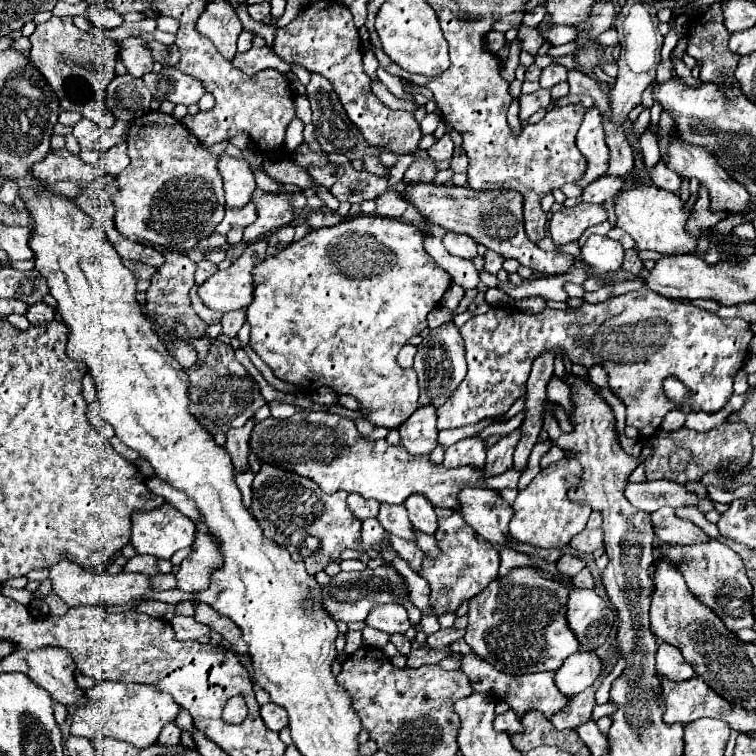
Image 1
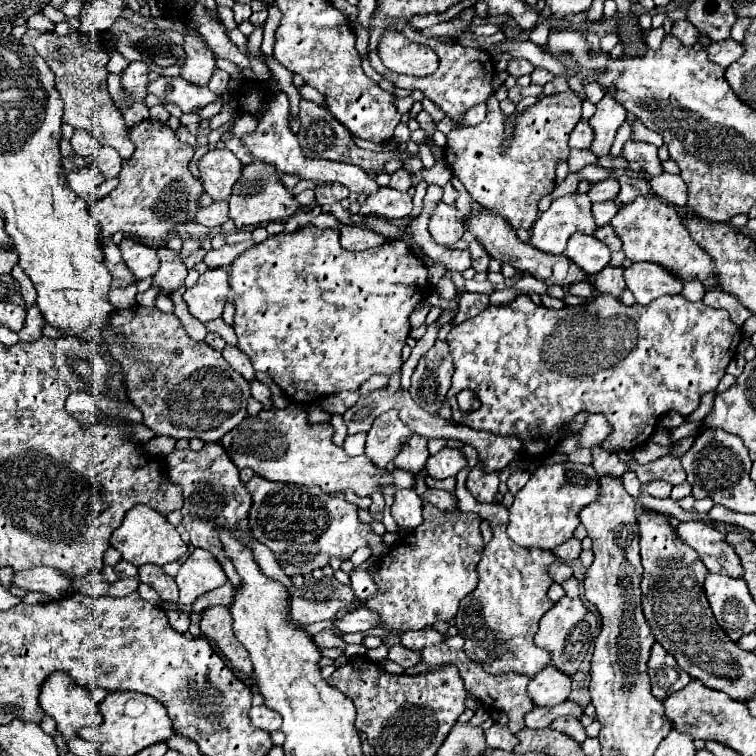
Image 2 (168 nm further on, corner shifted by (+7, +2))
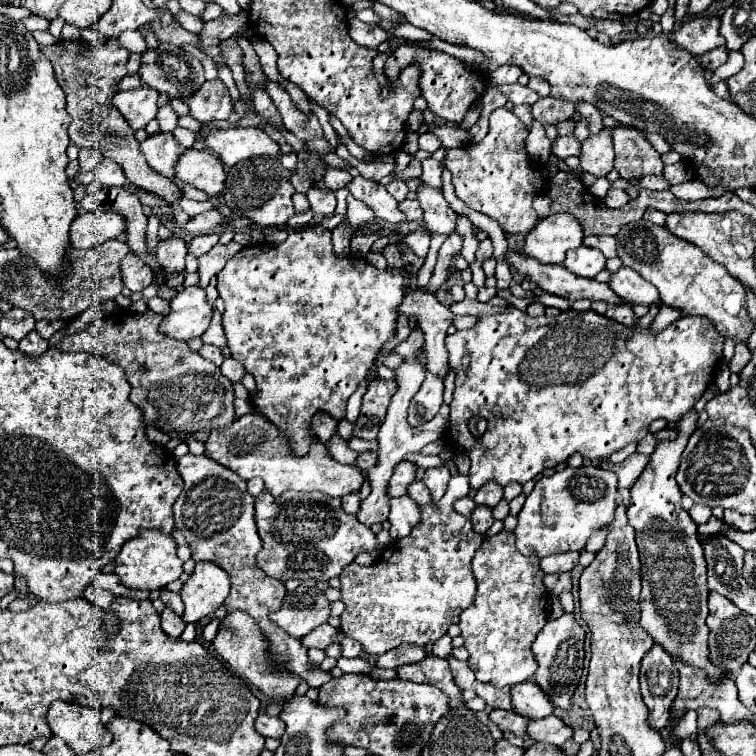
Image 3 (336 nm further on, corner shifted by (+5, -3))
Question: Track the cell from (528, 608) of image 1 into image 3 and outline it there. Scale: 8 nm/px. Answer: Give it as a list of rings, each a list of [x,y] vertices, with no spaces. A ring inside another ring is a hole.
[[[508,531],[486,537],[472,559],[478,591],[472,605],[460,615],[460,629],[464,647],[470,653],[468,665],[482,683],[512,687],[534,675],[536,665],[530,647],[546,623],[548,607],[548,591],[542,583],[544,573],[538,561],[538,557],[522,555],[514,547],[514,533]]]

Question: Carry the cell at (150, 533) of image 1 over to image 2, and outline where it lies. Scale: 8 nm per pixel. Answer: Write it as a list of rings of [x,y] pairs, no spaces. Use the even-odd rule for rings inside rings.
[[[136,504],[132,510],[126,512],[122,524],[112,534],[110,544],[122,554],[124,560],[132,562],[134,566],[142,566],[142,564],[164,566],[166,562],[178,560],[186,552],[186,544],[182,542],[178,530],[168,522],[168,518],[144,504]]]

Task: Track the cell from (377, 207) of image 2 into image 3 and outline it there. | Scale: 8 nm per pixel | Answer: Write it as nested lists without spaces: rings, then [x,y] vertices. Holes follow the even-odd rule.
[[[406,199],[398,205],[402,209],[402,213],[406,213],[408,221],[420,221],[422,219],[422,207],[420,207],[418,200]]]

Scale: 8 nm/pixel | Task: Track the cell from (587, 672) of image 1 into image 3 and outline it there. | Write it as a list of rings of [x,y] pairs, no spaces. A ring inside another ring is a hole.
[[[534,681],[518,683],[510,689],[512,695],[512,711],[522,717],[548,717],[554,707],[550,707],[550,701],[542,697],[542,689],[534,685]]]

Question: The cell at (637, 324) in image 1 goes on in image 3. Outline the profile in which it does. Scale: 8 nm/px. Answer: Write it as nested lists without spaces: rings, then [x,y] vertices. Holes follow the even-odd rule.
[[[508,307],[504,313],[498,315],[486,315],[480,317],[478,323],[472,329],[464,329],[464,331],[456,331],[454,335],[446,337],[446,349],[450,353],[450,367],[456,373],[454,379],[454,395],[452,395],[452,403],[450,403],[450,425],[448,425],[448,439],[454,447],[464,449],[472,461],[470,465],[470,487],[472,489],[480,489],[482,485],[486,485],[488,481],[496,481],[498,485],[506,487],[508,483],[516,481],[520,485],[524,485],[526,481],[530,481],[532,477],[540,475],[544,469],[554,469],[556,465],[564,463],[572,453],[580,453],[582,457],[588,459],[604,459],[610,457],[612,453],[620,451],[622,447],[626,447],[628,443],[638,443],[642,437],[646,437],[648,433],[648,425],[654,419],[666,419],[668,423],[678,421],[678,417],[686,411],[690,411],[694,407],[694,403],[704,395],[708,383],[714,379],[714,371],[718,361],[722,359],[722,345],[724,345],[724,337],[718,337],[718,333],[714,333],[710,321],[702,321],[702,317],[682,317],[678,321],[674,321],[666,331],[652,335],[648,329],[638,331],[638,329],[628,329],[614,323],[614,321],[606,321],[606,317],[598,317],[594,311],[562,311],[556,317],[528,317],[524,311],[516,309],[516,307]],[[470,417],[484,417],[488,421],[488,429],[486,433],[476,439],[476,447],[474,447],[474,437],[468,431],[468,419]]]

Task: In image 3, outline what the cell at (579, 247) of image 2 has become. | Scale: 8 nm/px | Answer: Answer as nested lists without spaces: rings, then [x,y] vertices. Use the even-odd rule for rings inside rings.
[[[580,245],[578,249],[570,249],[564,259],[564,267],[578,277],[594,277],[604,269],[604,263],[606,257],[598,253],[598,249],[590,249],[584,245]]]

